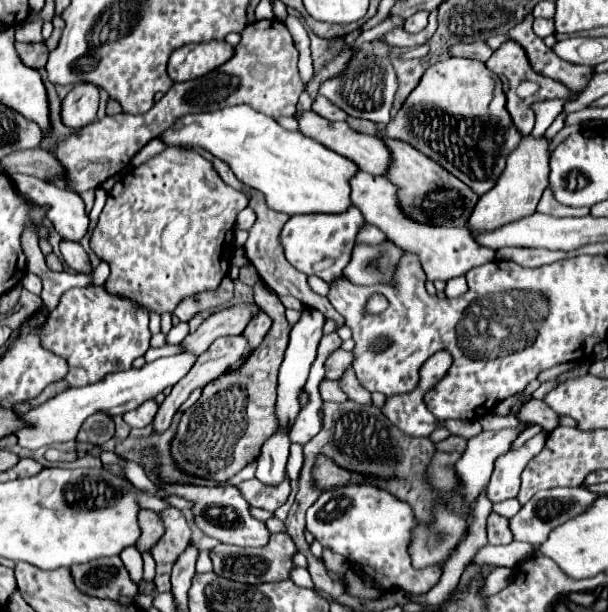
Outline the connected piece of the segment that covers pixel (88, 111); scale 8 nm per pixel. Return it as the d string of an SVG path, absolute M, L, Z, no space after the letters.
M89 82L75 84L73 90L63 98L61 118L69 128L83 128L97 118L99 88Z

